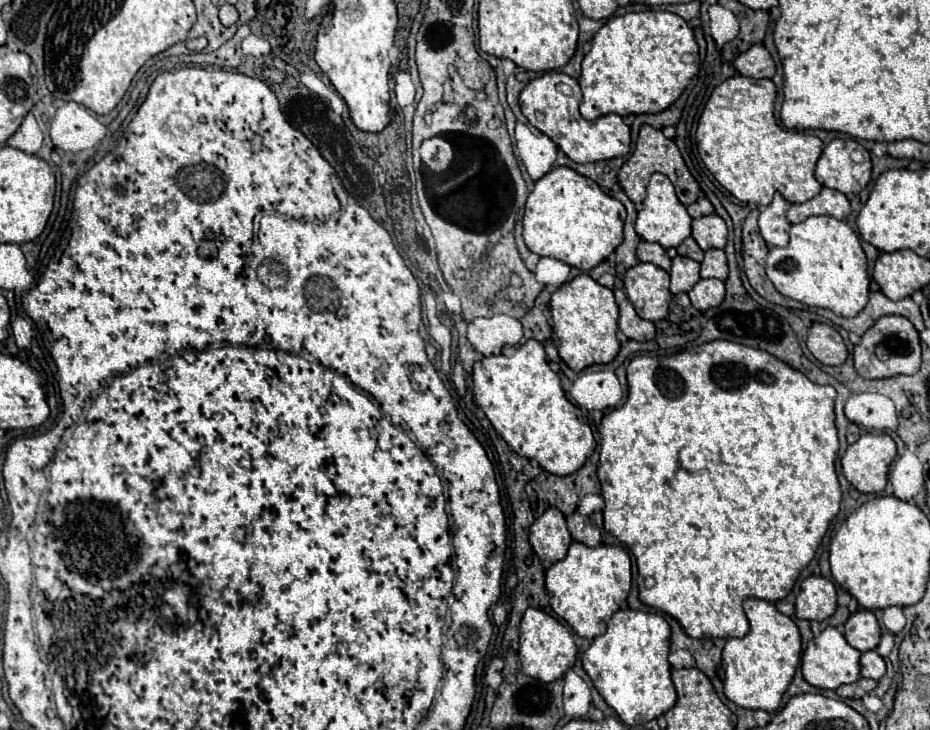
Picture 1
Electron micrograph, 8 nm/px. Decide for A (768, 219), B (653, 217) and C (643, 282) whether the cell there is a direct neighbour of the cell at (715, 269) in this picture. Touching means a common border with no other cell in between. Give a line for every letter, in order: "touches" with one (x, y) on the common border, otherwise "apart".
A: apart
B: apart
C: apart

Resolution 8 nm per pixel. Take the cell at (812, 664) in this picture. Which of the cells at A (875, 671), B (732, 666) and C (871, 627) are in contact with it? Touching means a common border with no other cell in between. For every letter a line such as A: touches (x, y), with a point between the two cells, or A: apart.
A: touches (859, 665)
B: touches (801, 656)
C: touches (850, 644)

